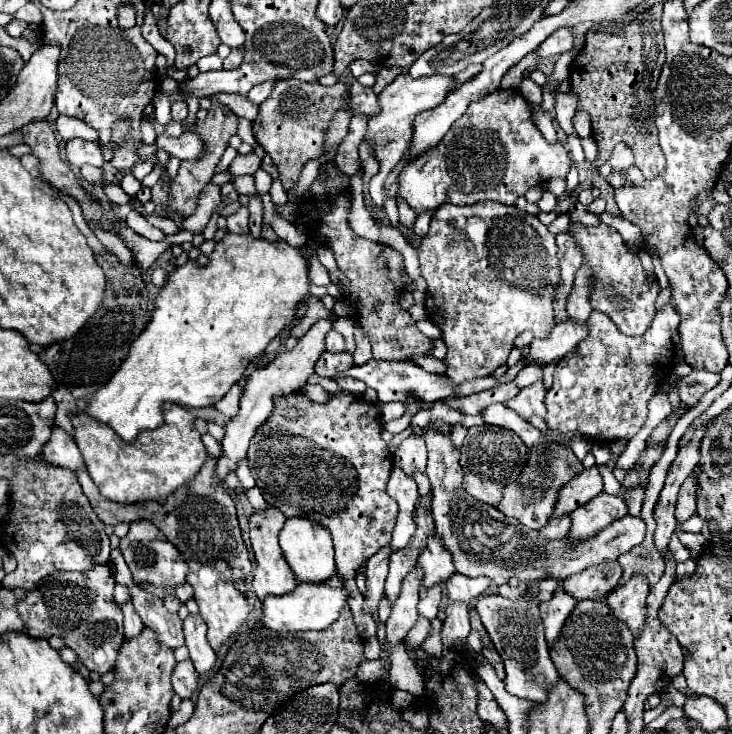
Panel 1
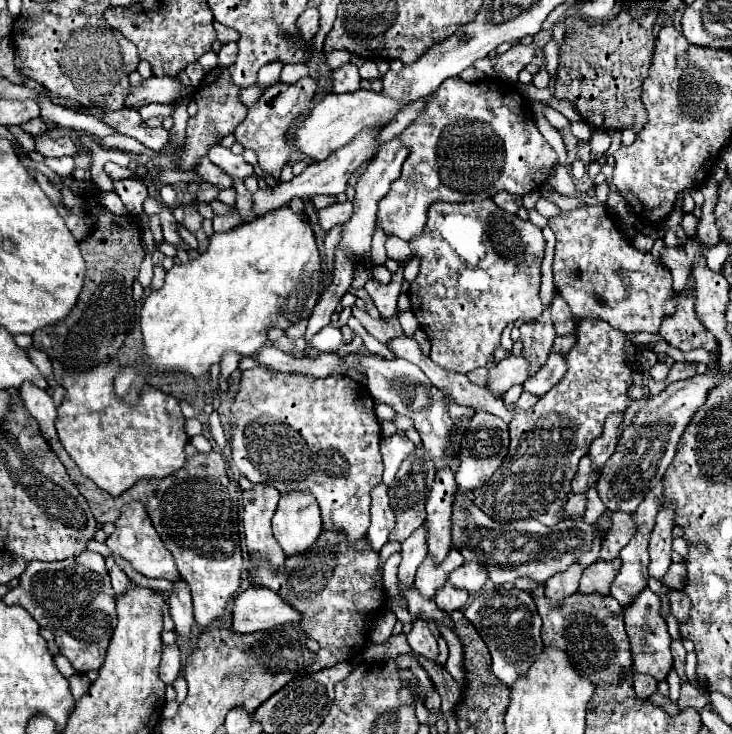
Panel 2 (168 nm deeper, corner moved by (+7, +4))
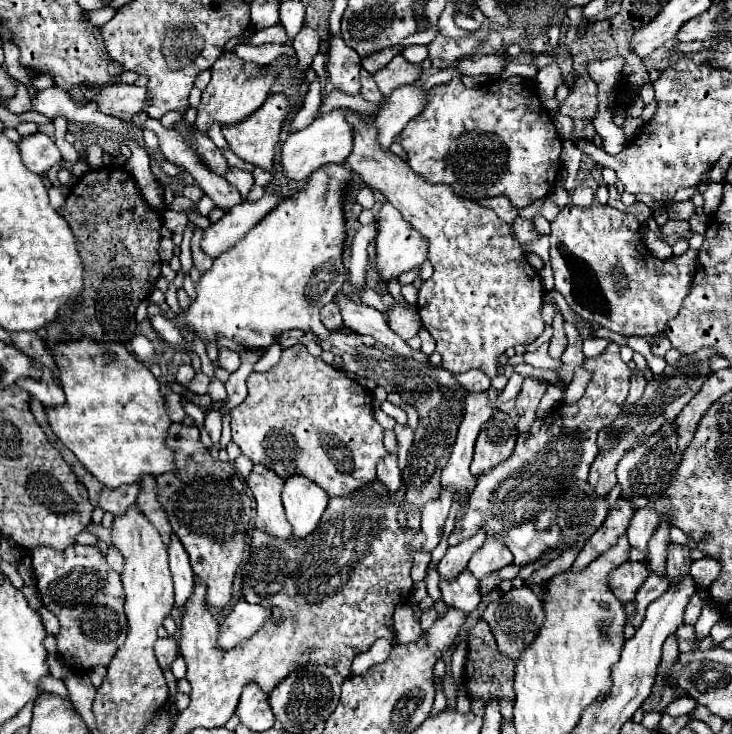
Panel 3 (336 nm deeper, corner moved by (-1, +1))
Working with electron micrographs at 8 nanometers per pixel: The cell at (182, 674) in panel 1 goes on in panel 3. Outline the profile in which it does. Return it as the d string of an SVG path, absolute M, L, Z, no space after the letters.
M169 636L169 638L159 638L155 642L155 656L157 656L157 662L161 668L169 668L171 662L175 660L179 648L177 648L177 642Z

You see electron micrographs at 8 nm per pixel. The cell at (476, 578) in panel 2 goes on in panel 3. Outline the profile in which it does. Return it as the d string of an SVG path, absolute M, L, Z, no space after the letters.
M487 538L485 544L475 552L475 556L471 556L467 570L477 578L485 578L489 576L493 570L499 570L507 564L513 562L513 554L511 550L501 542L501 540L493 540Z

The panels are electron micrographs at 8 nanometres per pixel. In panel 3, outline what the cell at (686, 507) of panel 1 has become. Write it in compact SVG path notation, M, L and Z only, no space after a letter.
M649 574L649 578L645 580L645 584L637 590L637 596L635 596L635 614L631 616L629 624L639 628L639 624L643 622L643 616L645 616L645 608L657 600L661 594L665 594L669 588L669 580L667 578L659 578L657 574Z

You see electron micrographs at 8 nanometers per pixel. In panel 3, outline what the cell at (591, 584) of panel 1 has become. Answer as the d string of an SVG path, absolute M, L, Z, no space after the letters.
M625 562L609 574L609 580L611 580L609 586L613 594L623 604L627 604L635 598L635 592L639 590L639 586L647 576L649 576L649 570L645 562Z

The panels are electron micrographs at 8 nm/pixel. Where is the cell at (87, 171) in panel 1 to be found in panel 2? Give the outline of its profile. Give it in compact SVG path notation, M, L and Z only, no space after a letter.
M74 157L44 158L43 163L59 175L71 175L75 168Z

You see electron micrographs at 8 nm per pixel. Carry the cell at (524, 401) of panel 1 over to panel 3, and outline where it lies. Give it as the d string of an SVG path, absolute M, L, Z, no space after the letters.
M565 322L565 324L563 324L563 328L565 328L565 336L567 336L567 348L565 348L563 356L561 356L563 368L559 368L559 376L563 378L565 386L569 386L569 382L571 382L571 378L573 378L575 368L583 364L585 356L583 356L583 350L581 350L583 338L581 338L579 330L575 328L575 324Z

